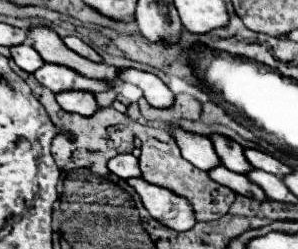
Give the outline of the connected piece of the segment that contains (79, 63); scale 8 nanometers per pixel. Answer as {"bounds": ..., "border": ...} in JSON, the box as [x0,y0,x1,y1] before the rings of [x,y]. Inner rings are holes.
{"bounds":[30,28,118,86],"border":[[[34,28],[30,32],[30,36],[34,38],[34,48],[36,48],[36,52],[40,52],[44,62],[66,66],[66,68],[78,72],[80,76],[108,82],[108,86],[116,84],[116,80],[118,80],[118,68],[116,66],[108,66],[104,62],[94,64],[94,62],[70,52],[62,44],[62,38],[56,32],[52,32],[48,28]]]}

